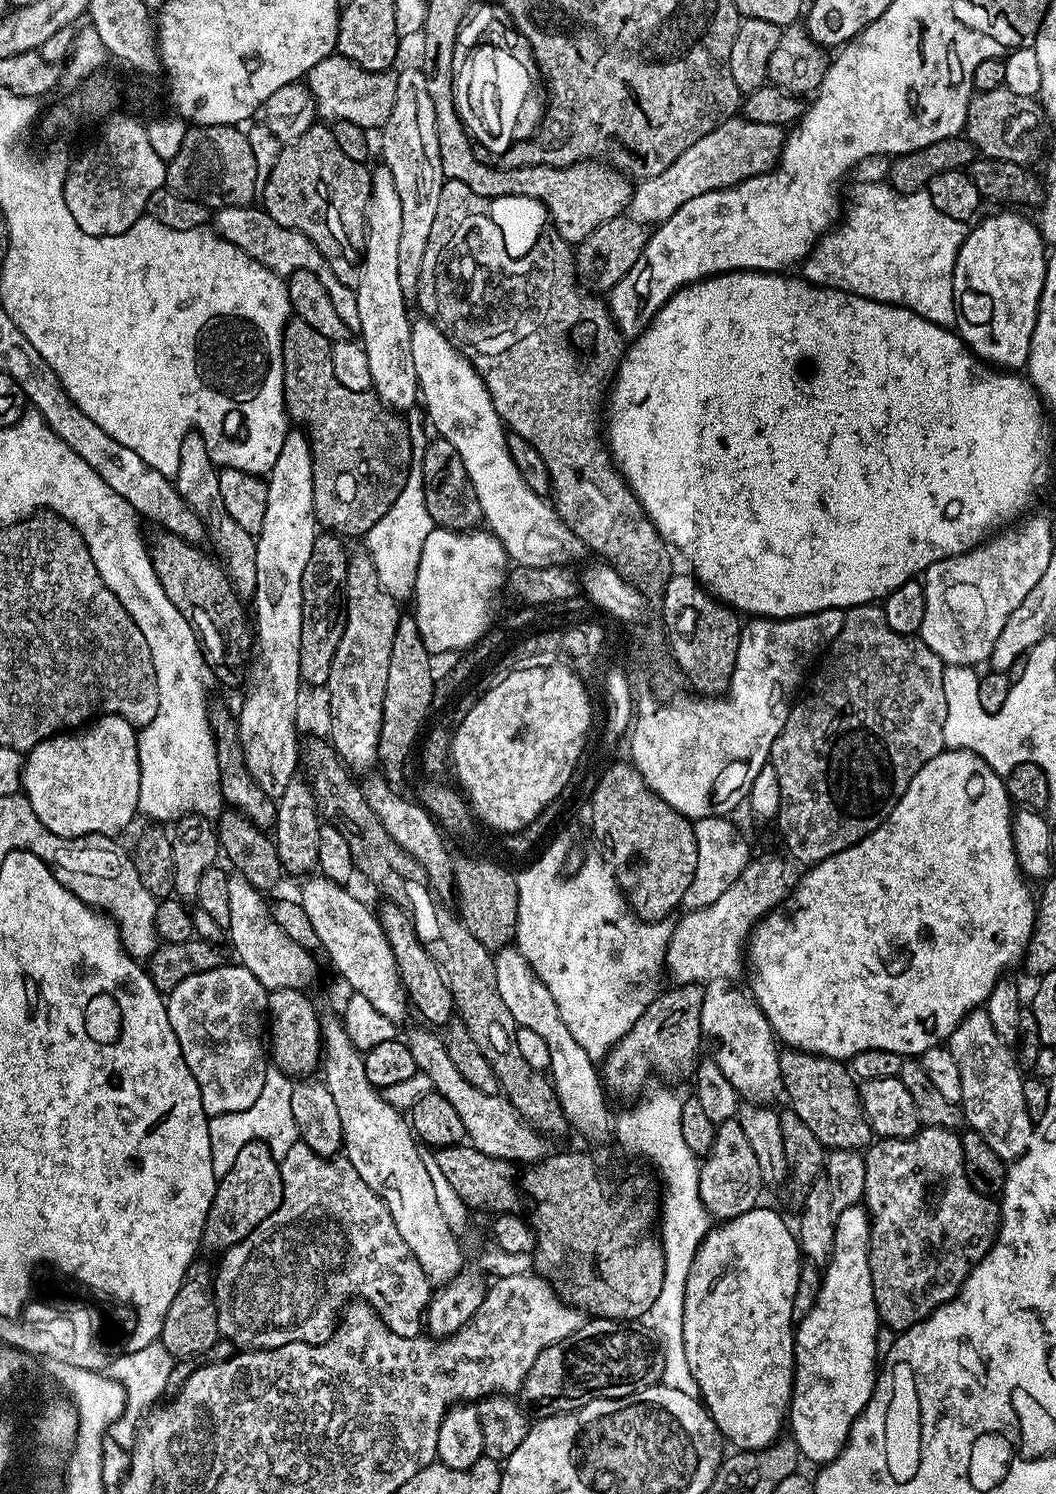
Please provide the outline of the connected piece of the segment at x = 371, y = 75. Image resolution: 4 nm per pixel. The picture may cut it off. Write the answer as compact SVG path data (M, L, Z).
M339 54L322 58L318 66L308 71L306 83L316 103L316 114L321 121L345 120L362 126L365 130L383 129L394 110L394 98L398 94L397 73L362 70L354 62Z

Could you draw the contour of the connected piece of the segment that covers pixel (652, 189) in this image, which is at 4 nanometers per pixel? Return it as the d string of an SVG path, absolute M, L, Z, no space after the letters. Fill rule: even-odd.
M733 118L722 122L714 130L710 130L710 134L706 134L706 138L698 138L698 142L694 142L694 146L690 146L690 150L678 154L676 161L670 166L666 166L666 170L662 170L662 174L649 180L639 181L633 187L632 198L626 209L627 215L640 224L659 226L675 214L678 206L690 202L690 198L698 198L698 194L718 192L721 188L732 188L735 184L741 184L746 178L754 178L763 172L773 171L777 167L780 152L784 149L785 139L785 129L778 126L750 122L743 118Z

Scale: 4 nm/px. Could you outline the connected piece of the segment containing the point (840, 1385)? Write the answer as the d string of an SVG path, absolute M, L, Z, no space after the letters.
M849 1206L842 1210L836 1217L836 1229L834 1230L834 1246L832 1247L832 1256L829 1258L826 1267L822 1272L820 1282L820 1293L806 1318L802 1318L794 1328L794 1343L796 1345L796 1366L792 1374L792 1402L790 1405L790 1428L792 1424L791 1439L796 1441L801 1457L805 1461L813 1460L816 1466L823 1466L841 1452L844 1444L848 1441L850 1430L854 1422L864 1413L864 1408L870 1402L872 1391L876 1385L878 1375L878 1359L875 1350L875 1338L881 1326L880 1315L874 1302L874 1282L870 1278L870 1258L868 1257L868 1247L870 1246L870 1234L872 1233L872 1222L868 1218L868 1209L863 1206Z

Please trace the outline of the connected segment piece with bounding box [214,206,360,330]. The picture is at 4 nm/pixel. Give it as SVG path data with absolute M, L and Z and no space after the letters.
M260 206L217 208L214 212L214 224L215 220L214 231L217 236L238 246L238 250L242 250L250 258L262 262L262 266L266 266L277 276L287 278L298 270L314 273L322 282L322 286L326 286L326 294L330 294L330 302L334 302L334 310L338 310L338 318L346 322L348 329L359 329L358 298L355 287L338 282L338 278L334 278L326 258L320 256L318 246L314 246L314 242L310 242L306 234L278 226L278 222L274 222L274 218L270 218L270 214Z

